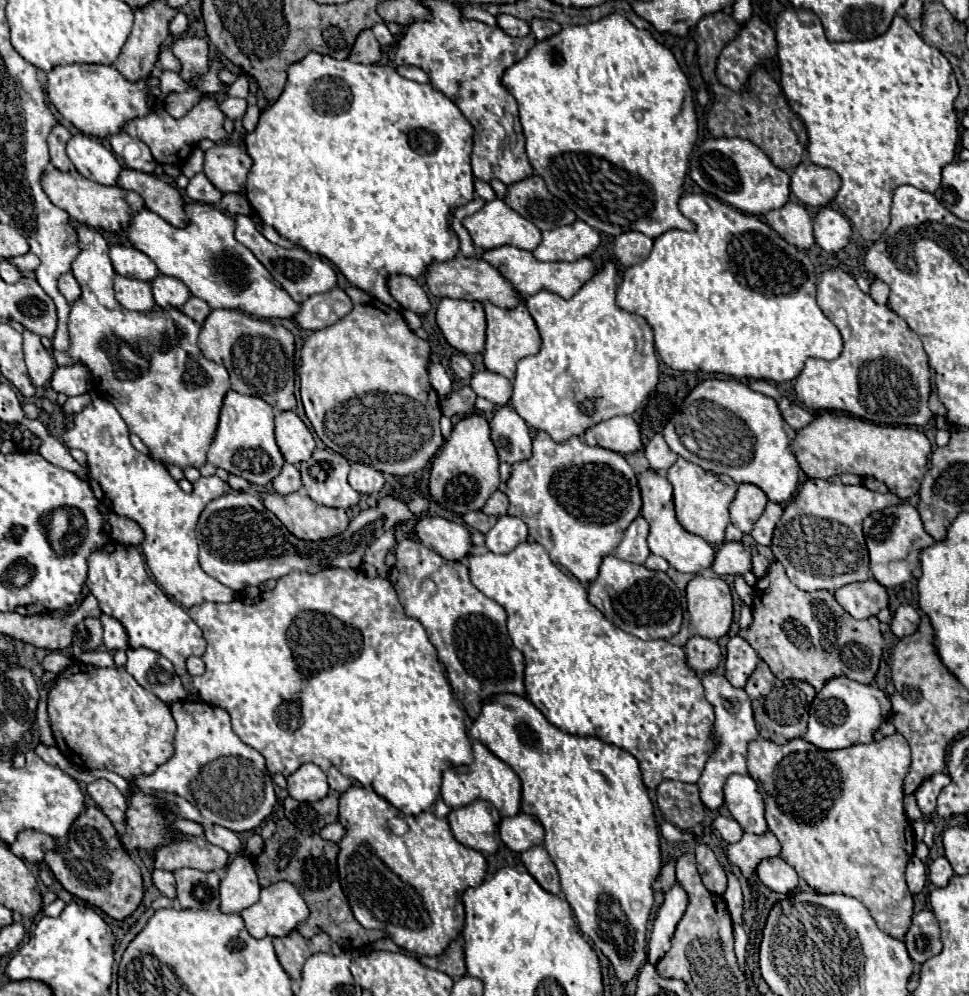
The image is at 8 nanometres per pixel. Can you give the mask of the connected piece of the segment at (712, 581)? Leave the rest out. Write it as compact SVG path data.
M694 576L686 588L690 628L704 638L722 638L732 624L732 594L722 578Z

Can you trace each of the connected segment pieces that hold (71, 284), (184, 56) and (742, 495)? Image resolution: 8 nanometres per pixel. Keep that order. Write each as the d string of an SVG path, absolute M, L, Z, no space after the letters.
M70 272L58 278L58 288L60 288L60 292L64 294L64 298L66 298L70 304L76 302L78 296L80 296L80 286L78 286L76 278L74 278Z
M180 36L172 44L174 56L182 62L180 76L194 84L202 74L208 72L208 42L200 36Z
M740 484L734 502L730 504L730 518L736 528L740 528L744 534L752 530L752 524L758 520L758 516L764 512L766 496L756 484Z

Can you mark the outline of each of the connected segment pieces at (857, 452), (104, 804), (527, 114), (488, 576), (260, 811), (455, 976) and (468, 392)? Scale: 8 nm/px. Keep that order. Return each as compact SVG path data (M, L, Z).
M840 412L818 414L812 424L796 432L794 440L794 456L808 478L830 478L846 472L862 478L874 476L902 500L918 494L930 452L932 442L924 432L918 432L910 426L878 426Z
M100 778L100 780L94 780L92 784L88 784L86 790L112 824L124 822L124 812L128 808L128 800L112 782Z
M610 14L610 16L606 16L606 18L598 20L598 22L584 24L584 26L562 28L558 34L546 38L544 42L538 42L528 52L528 56L524 60L520 60L514 66L510 66L504 72L504 76L502 76L502 84L510 90L510 94L516 98L516 102L520 106L520 122L522 122L524 136L526 136L526 152L528 152L530 164L544 178L548 190L556 198L560 198L580 220L584 220L586 224L590 224L598 232L604 232L604 234L610 234L610 236L618 236L618 234L628 232L628 230L638 230L638 232L642 232L648 238L658 238L660 234L664 234L668 230L674 230L674 228L686 230L686 232L694 232L696 230L696 224L692 220L688 220L678 210L678 200L682 196L684 180L686 180L686 172L688 172L688 160L690 160L690 154L692 154L696 138L698 138L696 114L694 112L684 114L686 92L684 92L684 84L682 82L688 82L688 80L686 80L682 68L678 66L674 54L666 46L662 46L648 30L634 28L620 14Z
M522 542L508 554L470 552L466 562L472 584L506 610L508 634L524 654L526 696L554 726L570 734L596 734L604 742L628 750L640 762L648 790L656 790L664 780L696 782L700 778L708 752L716 748L716 740L712 740L712 720L716 716L712 716L712 704L704 700L704 686L680 646L668 640L640 640L616 628L588 602L584 586L562 572L538 542Z
M178 700L176 704L170 704L168 708L170 708L170 712L176 720L176 726L178 726L176 738L174 738L176 752L154 774L136 778L136 786L146 794L160 796L160 798L168 800L178 816L200 822L202 826L218 824L218 826L224 826L232 832L252 832L258 826L262 826L262 822L270 816L270 812L276 804L274 784L272 784L272 778L264 766L264 756L260 752L256 752L252 746L244 744L232 732L230 716L222 708L210 706L206 702L188 702L188 700Z
M456 938L448 950L442 956L430 958L430 956L416 956L422 964L426 964L428 968L434 970L442 970L446 972L452 980L460 980L460 976L466 974L466 964L464 964L464 944L462 938Z
M462 386L460 390L454 390L446 398L442 398L442 412L448 418L464 416L474 410L474 400L476 400L476 394L472 392L472 388Z

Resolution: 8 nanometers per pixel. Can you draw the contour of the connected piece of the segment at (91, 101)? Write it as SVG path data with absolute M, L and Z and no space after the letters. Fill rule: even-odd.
M68 64L56 66L48 72L48 98L56 110L72 122L80 132L90 136L114 136L124 130L128 120L148 116L150 86L148 76L144 80L124 80L110 64Z

